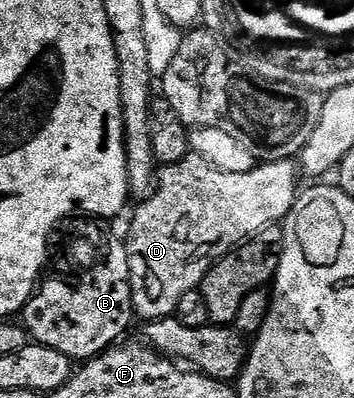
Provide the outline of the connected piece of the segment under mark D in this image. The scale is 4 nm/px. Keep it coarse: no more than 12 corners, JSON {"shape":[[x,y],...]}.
{"shape":[[291,159],[162,166],[125,238],[134,316],[172,316],[289,215]]}

